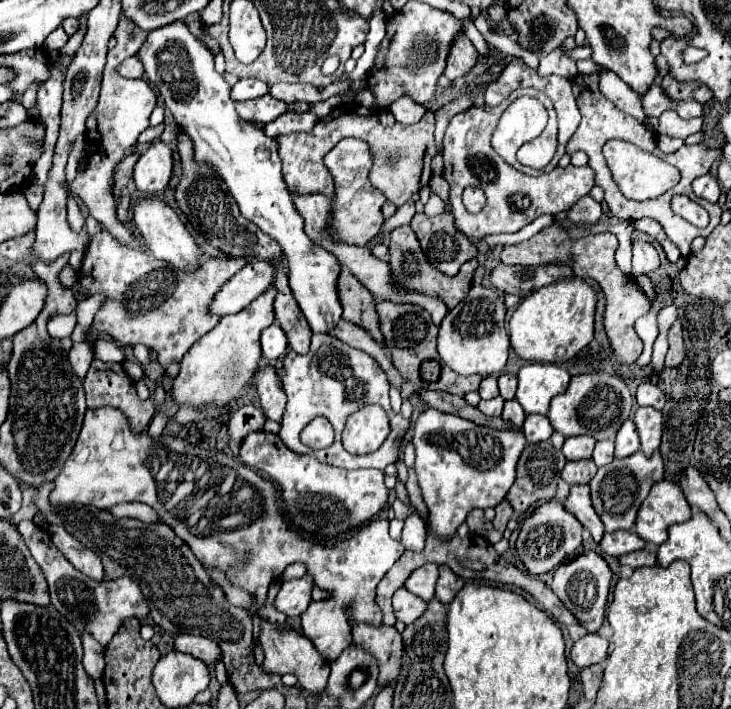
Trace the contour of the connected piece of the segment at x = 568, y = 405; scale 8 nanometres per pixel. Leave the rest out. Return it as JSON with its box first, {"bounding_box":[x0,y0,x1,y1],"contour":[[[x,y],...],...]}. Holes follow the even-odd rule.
{"bounding_box":[548,372,632,440],"contour":[[[596,372],[596,374],[580,374],[570,380],[570,386],[566,388],[564,394],[558,398],[552,398],[550,410],[548,410],[548,420],[552,428],[560,434],[568,436],[580,436],[588,434],[596,440],[608,440],[614,438],[622,422],[630,416],[632,412],[632,396],[624,380]],[[588,424],[588,426],[584,426]]]}

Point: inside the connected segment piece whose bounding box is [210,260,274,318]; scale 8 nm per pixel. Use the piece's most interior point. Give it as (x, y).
(255, 277)

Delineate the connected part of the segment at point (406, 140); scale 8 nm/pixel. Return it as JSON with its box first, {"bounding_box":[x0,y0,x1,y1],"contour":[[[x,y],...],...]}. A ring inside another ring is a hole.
{"bounding_box":[278,104,434,206],"contour":[[[354,104],[354,110],[340,110],[338,118],[318,120],[310,132],[292,132],[278,136],[278,154],[282,160],[282,176],[290,190],[290,194],[308,196],[308,194],[326,194],[334,200],[334,178],[324,164],[324,156],[342,140],[342,138],[360,138],[368,142],[370,149],[376,152],[374,166],[370,170],[370,182],[386,194],[386,198],[402,206],[408,200],[418,200],[420,190],[420,176],[424,174],[425,156],[434,156],[434,116],[422,116],[420,122],[404,126],[396,122],[394,126],[382,126],[376,120],[376,112],[366,110],[360,104]],[[402,152],[394,164],[388,164],[388,154]]]}

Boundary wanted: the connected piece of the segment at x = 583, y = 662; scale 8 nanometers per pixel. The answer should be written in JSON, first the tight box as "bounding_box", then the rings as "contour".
{"bounding_box":[570,634,608,668],"contour":[[[586,634],[574,642],[570,650],[570,660],[578,668],[586,668],[592,664],[604,662],[608,656],[608,640],[600,638],[598,634]]]}

